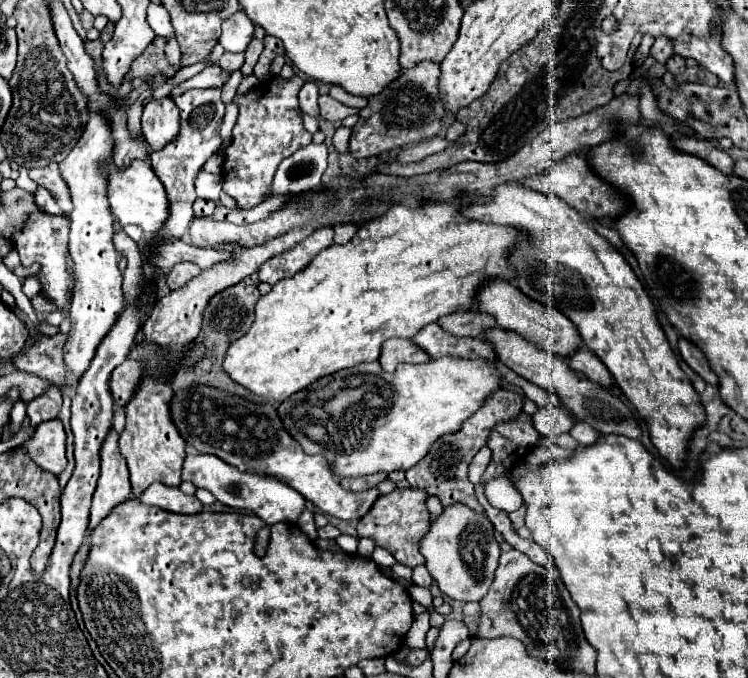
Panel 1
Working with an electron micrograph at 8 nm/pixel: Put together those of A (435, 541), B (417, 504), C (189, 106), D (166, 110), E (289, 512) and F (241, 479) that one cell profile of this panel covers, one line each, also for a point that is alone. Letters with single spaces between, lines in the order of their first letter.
A
B
C
D
E F

